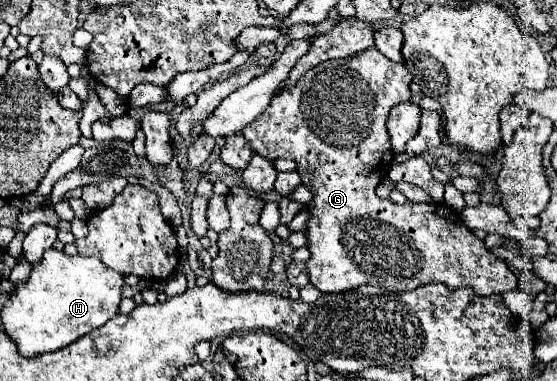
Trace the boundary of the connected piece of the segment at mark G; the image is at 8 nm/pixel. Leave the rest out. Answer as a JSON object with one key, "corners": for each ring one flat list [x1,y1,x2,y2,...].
{"corners":[[367,48,363,52,357,52,357,56,347,56,343,60,335,60,335,62,321,62,317,66,313,66,309,72,305,72,305,76,301,76,301,80,293,86,287,86,285,90,281,90,281,94,277,94,271,104,267,106,267,110,253,122,249,122,241,134,245,136,245,140,251,144,253,152,261,154,261,156,269,156,269,160,277,160,277,158,293,158,297,162,297,172,301,174,303,178,303,184,315,194,311,206,311,220,307,224,307,246,311,250,311,258,307,262,309,266,309,280,311,284,323,292,323,294,333,294,333,292,345,292,345,290,353,290,357,286,363,286,363,284,371,284,371,286,381,286,381,288,387,288,387,290,395,290,395,292,403,292,403,290,413,290,417,286,425,286,425,284,431,284,431,282,439,282,439,284,445,284,447,288,471,288,477,296,489,296,489,294,503,294,503,292,509,292,513,288,517,288,517,276,507,268,507,264,503,260,497,260,483,244,483,240,475,238,473,232,463,224,461,216,455,214,453,208,441,204,441,202,416,203,407,200,403,204,393,203,391,200,381,200,377,194,375,194,375,188,379,186,379,182,387,176,389,172,389,166,393,162,393,150,391,150,391,144,389,144,389,134,387,134,387,128,385,128,385,120,387,120,387,114,389,110,399,104,399,102,407,102,411,98,411,90,409,90,409,84,411,84,411,76,407,72,407,68,399,62,391,62,389,58,385,58,377,48]]}

